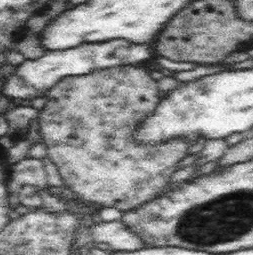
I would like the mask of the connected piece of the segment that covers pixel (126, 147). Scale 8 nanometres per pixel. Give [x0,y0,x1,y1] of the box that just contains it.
[37,66,193,213]

